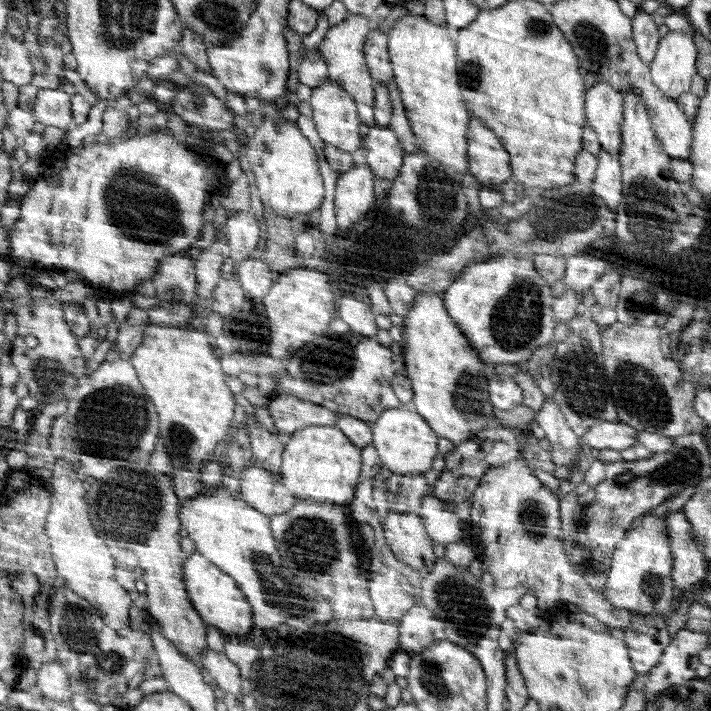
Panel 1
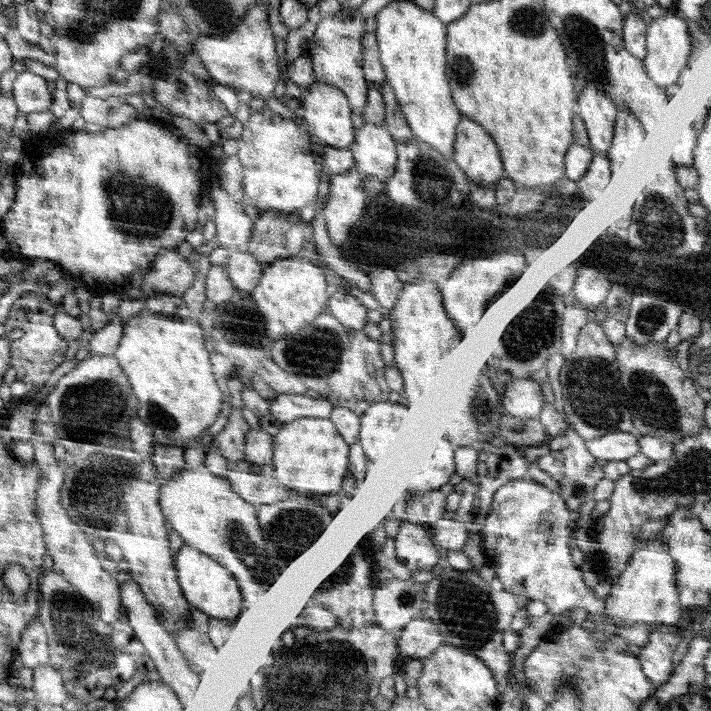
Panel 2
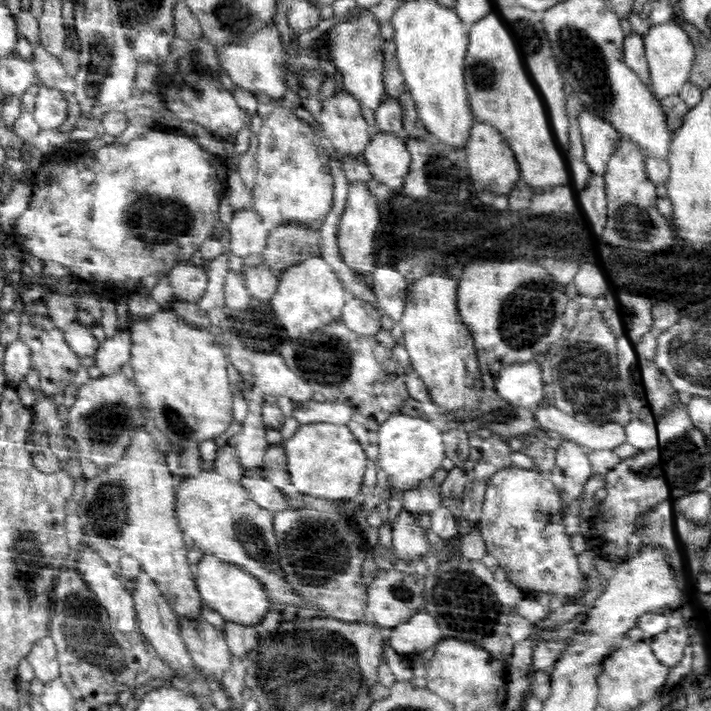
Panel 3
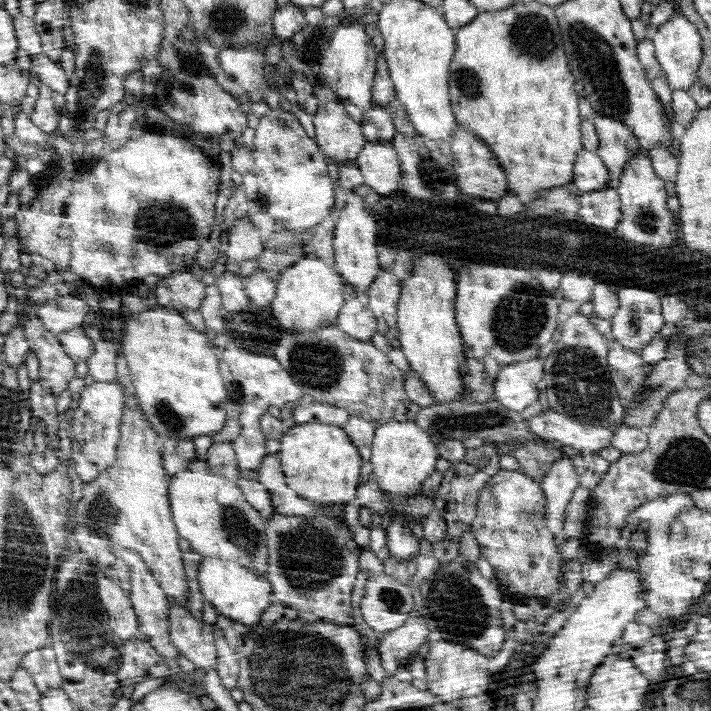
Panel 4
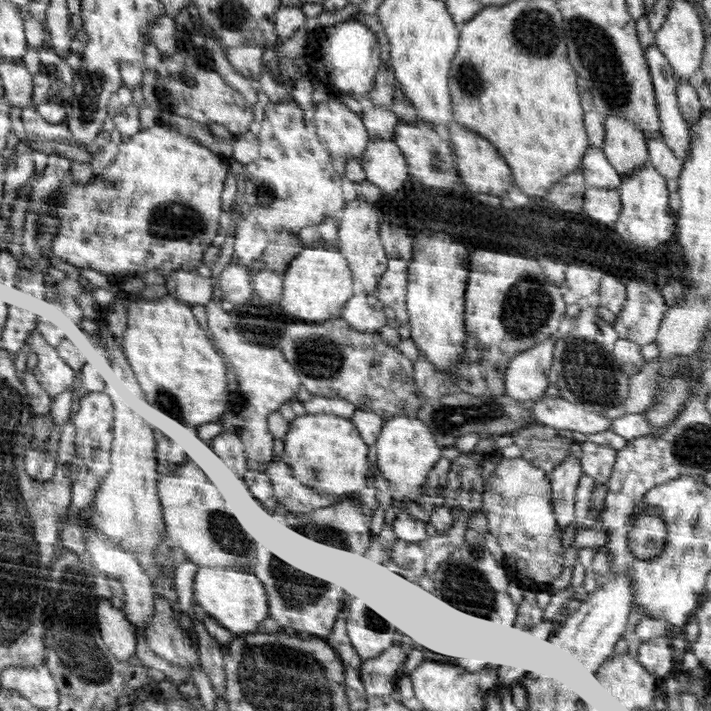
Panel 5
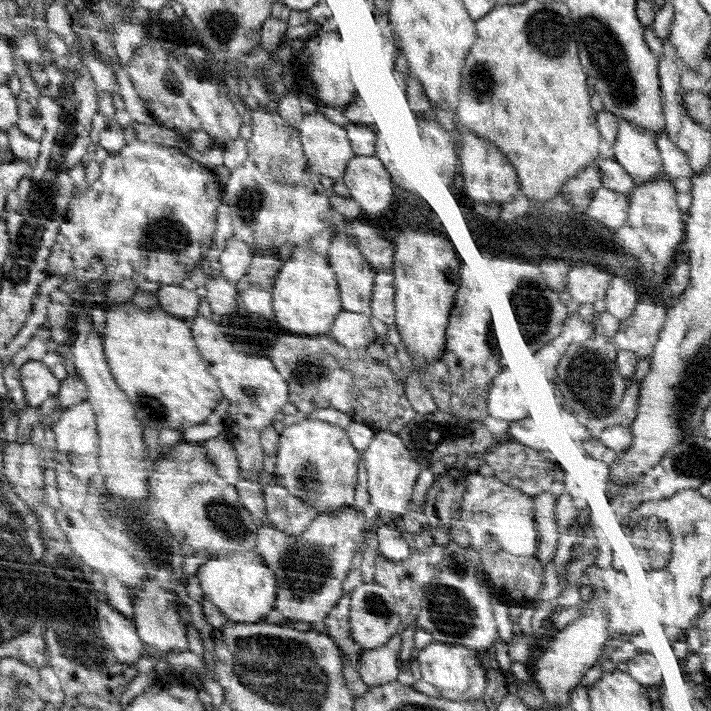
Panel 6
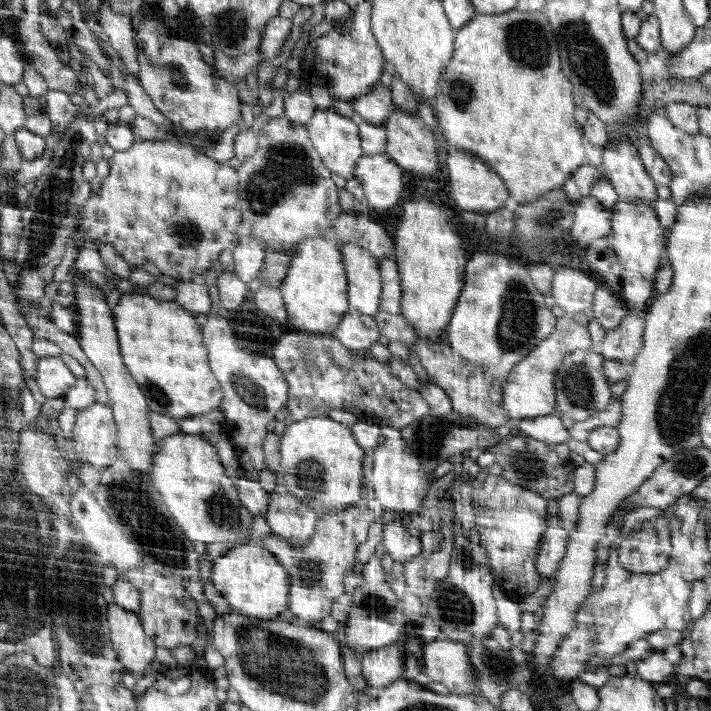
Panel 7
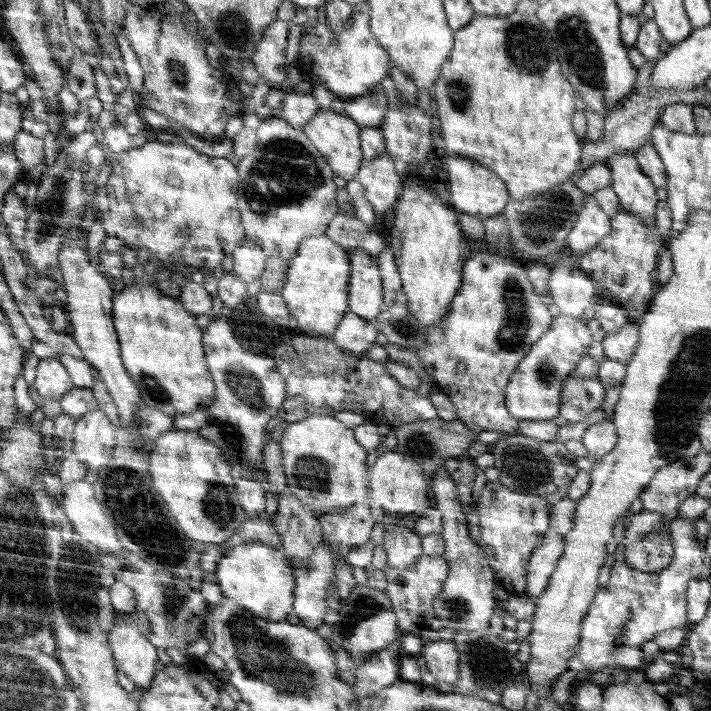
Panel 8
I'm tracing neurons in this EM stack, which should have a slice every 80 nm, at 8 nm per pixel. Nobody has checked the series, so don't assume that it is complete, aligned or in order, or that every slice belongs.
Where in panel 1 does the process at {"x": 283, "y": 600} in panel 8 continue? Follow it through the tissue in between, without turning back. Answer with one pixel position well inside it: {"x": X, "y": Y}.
{"x": 219, "y": 598}

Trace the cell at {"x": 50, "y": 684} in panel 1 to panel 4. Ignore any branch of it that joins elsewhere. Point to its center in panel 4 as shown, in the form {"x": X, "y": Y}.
{"x": 57, "y": 707}

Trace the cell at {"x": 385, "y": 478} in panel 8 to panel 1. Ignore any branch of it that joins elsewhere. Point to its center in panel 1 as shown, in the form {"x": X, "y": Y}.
{"x": 404, "y": 442}

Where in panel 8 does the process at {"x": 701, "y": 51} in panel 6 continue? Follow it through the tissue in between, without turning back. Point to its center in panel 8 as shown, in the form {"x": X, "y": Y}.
{"x": 674, "y": 23}

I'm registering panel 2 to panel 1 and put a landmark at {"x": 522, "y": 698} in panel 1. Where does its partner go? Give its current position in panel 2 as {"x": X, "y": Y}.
{"x": 528, "y": 703}

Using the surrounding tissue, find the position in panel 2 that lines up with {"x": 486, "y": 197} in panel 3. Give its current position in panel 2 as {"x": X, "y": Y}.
{"x": 473, "y": 196}

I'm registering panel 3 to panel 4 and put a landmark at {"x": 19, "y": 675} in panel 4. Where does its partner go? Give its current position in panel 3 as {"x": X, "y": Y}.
{"x": 20, "y": 674}

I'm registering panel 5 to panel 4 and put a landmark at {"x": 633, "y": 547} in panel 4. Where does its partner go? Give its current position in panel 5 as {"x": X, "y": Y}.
{"x": 641, "y": 535}

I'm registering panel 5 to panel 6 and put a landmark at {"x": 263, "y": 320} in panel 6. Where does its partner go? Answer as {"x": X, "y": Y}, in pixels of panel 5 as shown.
{"x": 276, "y": 309}

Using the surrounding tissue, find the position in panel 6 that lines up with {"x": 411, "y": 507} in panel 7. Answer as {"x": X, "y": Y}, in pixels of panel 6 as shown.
{"x": 402, "y": 511}

